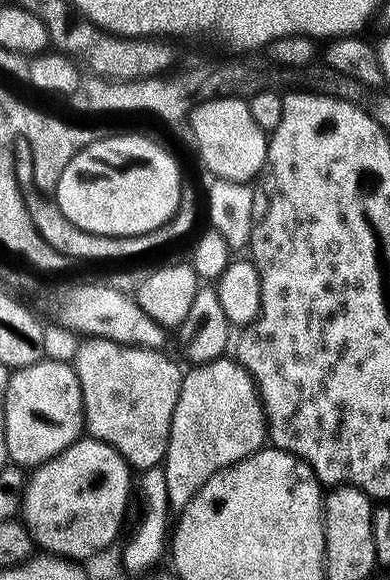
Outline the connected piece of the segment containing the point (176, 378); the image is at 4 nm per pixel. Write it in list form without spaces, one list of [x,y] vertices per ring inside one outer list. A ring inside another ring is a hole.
[[[87,336],[80,341],[73,361],[81,384],[86,433],[112,446],[135,472],[156,469],[167,455],[173,408],[177,408],[184,371],[165,355]]]

